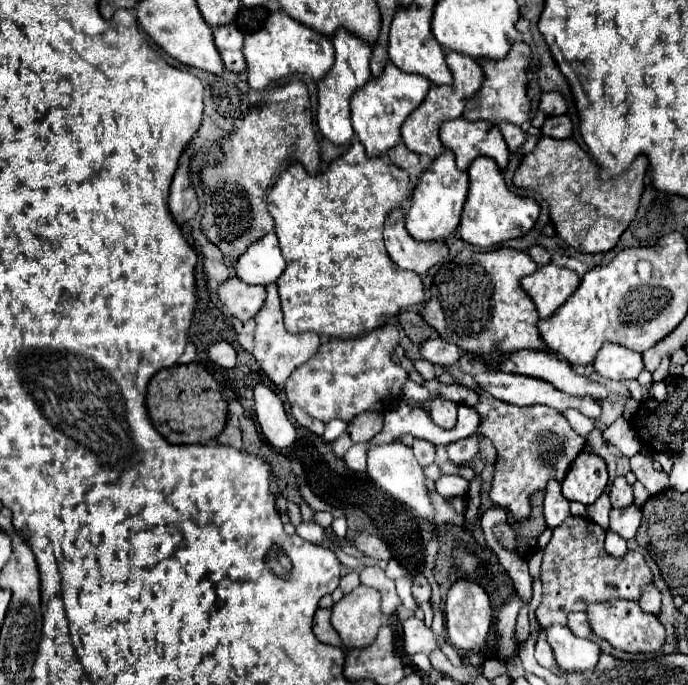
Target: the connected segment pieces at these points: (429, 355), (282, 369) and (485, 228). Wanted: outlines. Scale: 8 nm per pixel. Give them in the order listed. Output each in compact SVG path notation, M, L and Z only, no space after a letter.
M432 337L420 345L420 353L426 361L442 367L452 367L464 355L464 351L440 337Z
M276 283L266 285L268 299L260 313L256 313L256 331L254 331L254 351L252 355L260 363L262 371L274 381L274 385L284 387L288 377L294 369L298 369L308 357L316 353L316 347L320 347L320 337L316 333L304 333L304 335L292 335L284 329L282 323L282 309L280 309L280 295L276 289Z
M478 157L468 167L470 177L470 191L468 199L462 211L462 223L458 235L480 249L488 249L494 245L502 245L510 239L518 239L526 233L530 233L540 217L540 205L534 197L516 195L506 187L506 181L502 177L502 171L496 167L494 161L486 157Z

